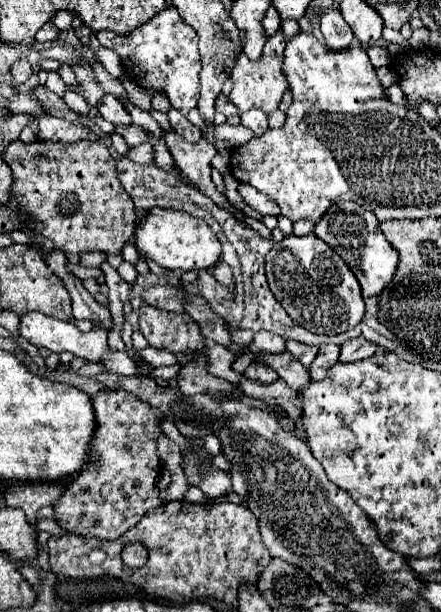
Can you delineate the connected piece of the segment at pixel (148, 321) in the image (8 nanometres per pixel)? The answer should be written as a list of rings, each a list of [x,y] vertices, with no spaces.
[[[143,305],[139,311],[139,329],[149,347],[155,349],[167,349],[175,355],[201,353],[205,349],[205,339],[187,313],[169,313]]]

